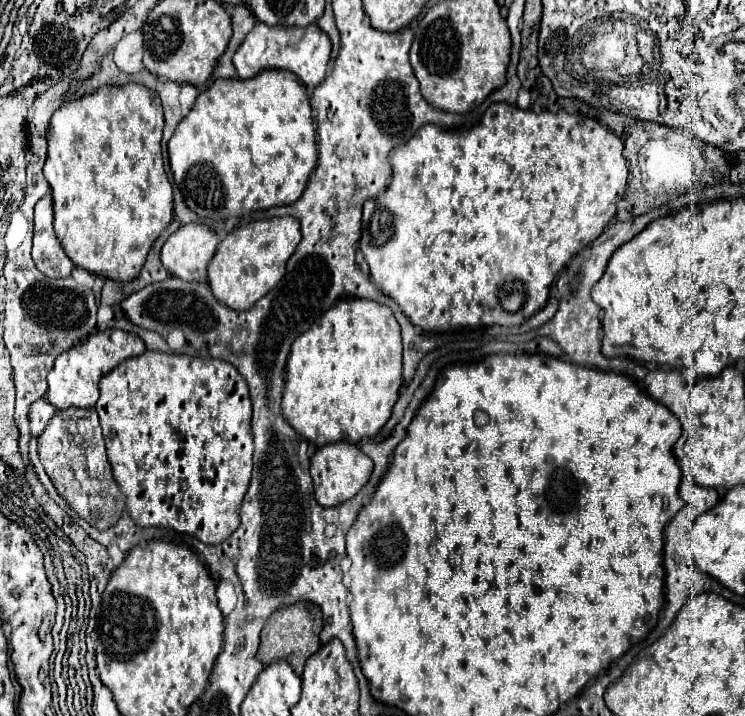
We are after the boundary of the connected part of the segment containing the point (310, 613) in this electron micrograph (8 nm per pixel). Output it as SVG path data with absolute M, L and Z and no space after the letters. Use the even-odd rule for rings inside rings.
M298 601L298 603L290 605L290 607L274 611L268 617L268 621L266 621L266 625L264 625L262 633L260 633L258 659L264 665L272 663L274 659L284 659L284 661L288 661L292 665L292 669L298 675L302 675L306 659L320 649L320 637L318 635L322 631L322 625L324 625L322 609L312 601Z

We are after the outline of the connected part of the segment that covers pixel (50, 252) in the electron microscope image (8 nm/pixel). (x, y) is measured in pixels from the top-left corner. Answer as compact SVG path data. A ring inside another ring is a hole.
M48 193L34 207L32 259L44 275L48 275L52 279L64 279L64 277L70 277L74 263L66 257L66 253L54 233L52 223L54 223L54 209L52 209L52 197Z

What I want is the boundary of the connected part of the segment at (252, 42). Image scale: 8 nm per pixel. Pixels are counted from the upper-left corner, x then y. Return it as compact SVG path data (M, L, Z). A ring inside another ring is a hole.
M256 23L256 27L246 35L244 43L234 53L234 67L240 79L250 79L252 75L264 69L286 69L298 75L306 87L318 87L328 75L330 49L330 37L316 23L306 27L272 27Z

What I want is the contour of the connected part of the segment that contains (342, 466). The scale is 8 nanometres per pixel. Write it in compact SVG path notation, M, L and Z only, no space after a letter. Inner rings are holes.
M332 443L320 447L310 459L310 475L314 481L314 497L322 507L334 507L352 499L370 479L372 459L360 451L354 443Z

